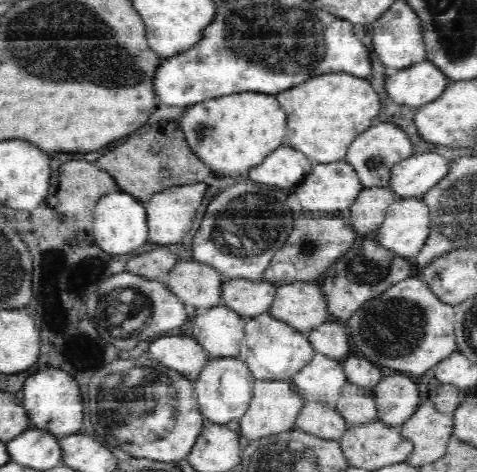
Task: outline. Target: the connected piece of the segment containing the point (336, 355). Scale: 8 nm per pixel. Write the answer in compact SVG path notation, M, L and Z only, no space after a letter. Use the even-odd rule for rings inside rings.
M331 319L324 325L317 326L307 333L313 350L338 360L346 358L349 352L349 336L347 335L347 321Z

